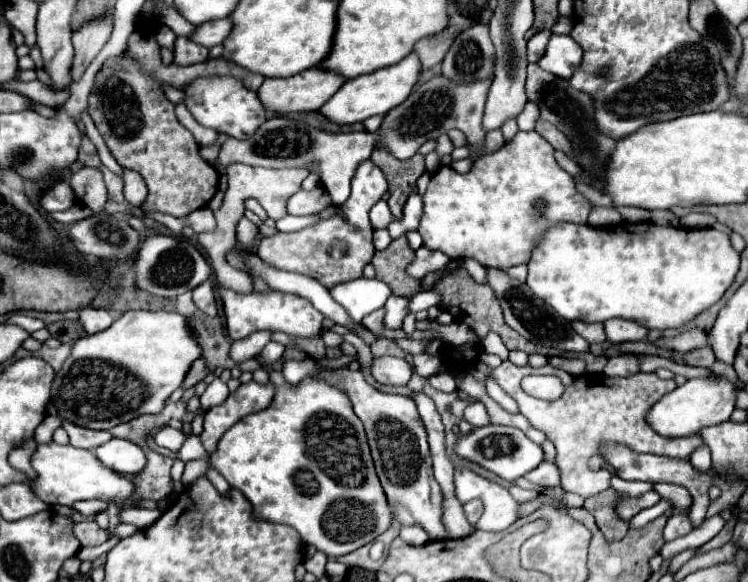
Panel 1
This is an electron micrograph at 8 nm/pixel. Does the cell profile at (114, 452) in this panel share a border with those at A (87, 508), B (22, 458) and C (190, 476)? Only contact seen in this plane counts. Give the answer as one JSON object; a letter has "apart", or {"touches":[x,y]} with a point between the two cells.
{"A":"apart","B":"apart","C":"apart"}

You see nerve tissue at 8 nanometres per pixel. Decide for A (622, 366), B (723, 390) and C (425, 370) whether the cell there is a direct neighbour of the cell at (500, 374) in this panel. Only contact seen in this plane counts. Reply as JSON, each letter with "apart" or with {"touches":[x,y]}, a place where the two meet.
{"A":{"touches":[619,376]},"B":{"touches":[659,433]},"C":"apart"}

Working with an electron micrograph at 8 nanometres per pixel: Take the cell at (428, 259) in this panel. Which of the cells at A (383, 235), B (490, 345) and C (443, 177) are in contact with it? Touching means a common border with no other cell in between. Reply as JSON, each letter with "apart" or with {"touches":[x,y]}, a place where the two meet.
{"A":"apart","B":"apart","C":{"touches":[436,250]}}

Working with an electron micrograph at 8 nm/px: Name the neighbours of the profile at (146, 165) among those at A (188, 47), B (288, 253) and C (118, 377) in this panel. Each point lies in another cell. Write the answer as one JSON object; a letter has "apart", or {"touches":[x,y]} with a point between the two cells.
{"A":{"touches":[190,64]},"B":"apart","C":"apart"}

